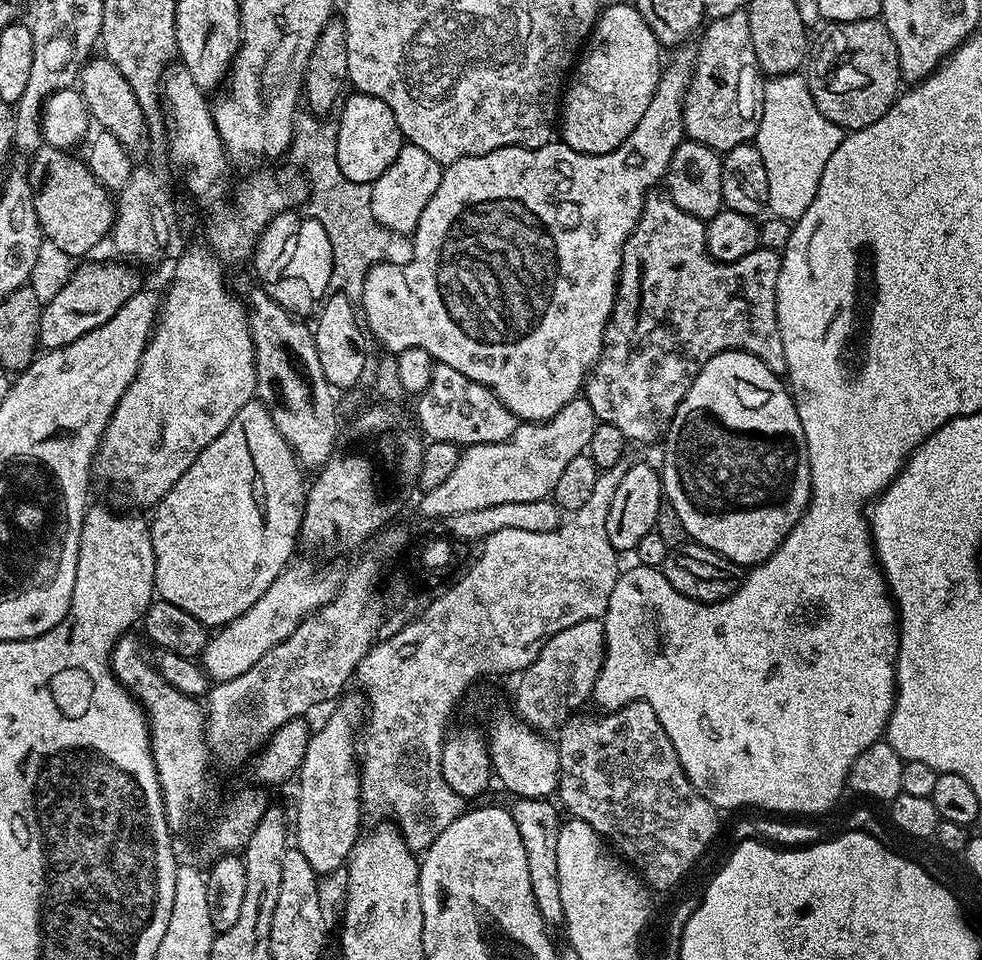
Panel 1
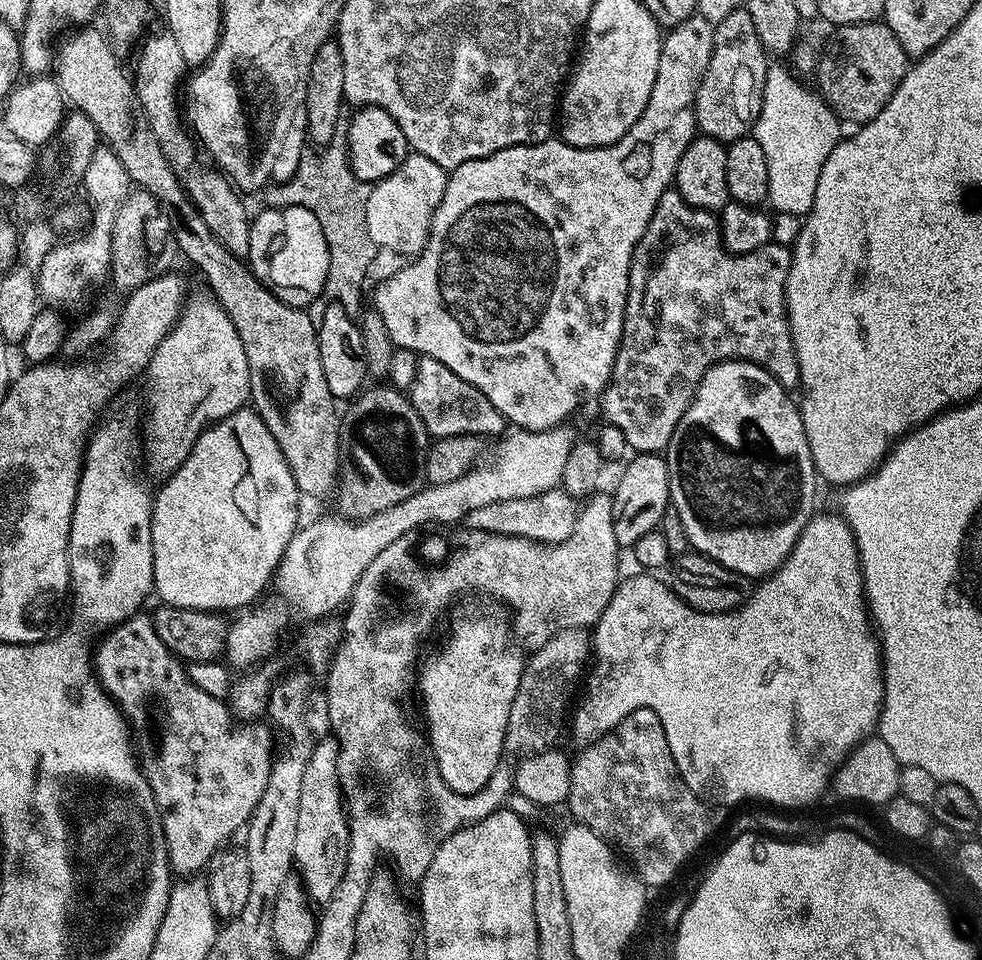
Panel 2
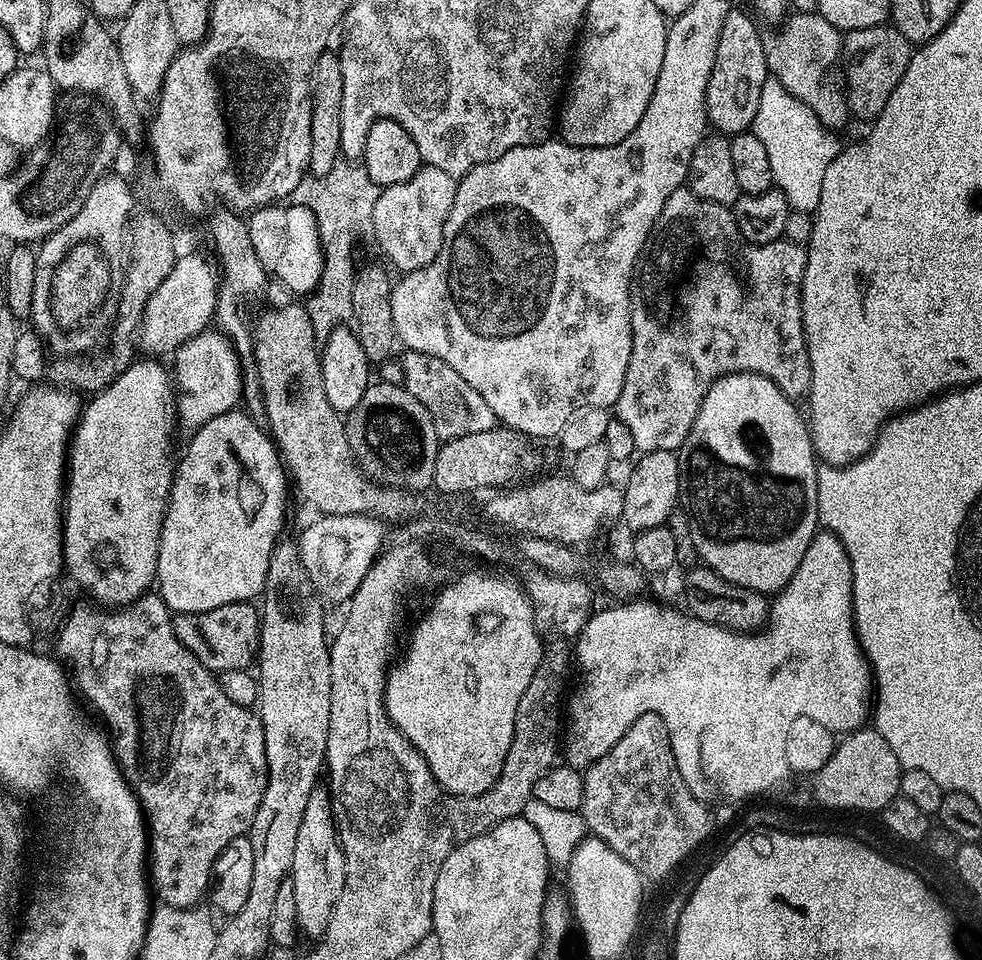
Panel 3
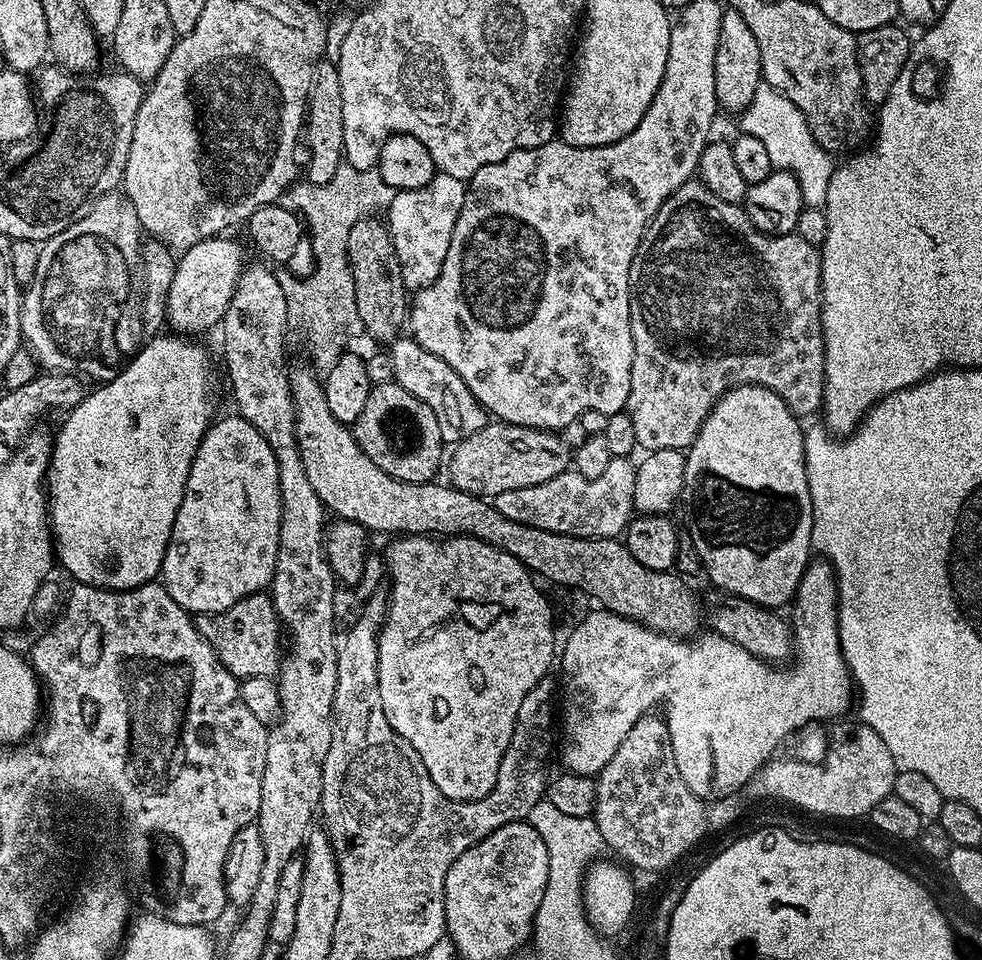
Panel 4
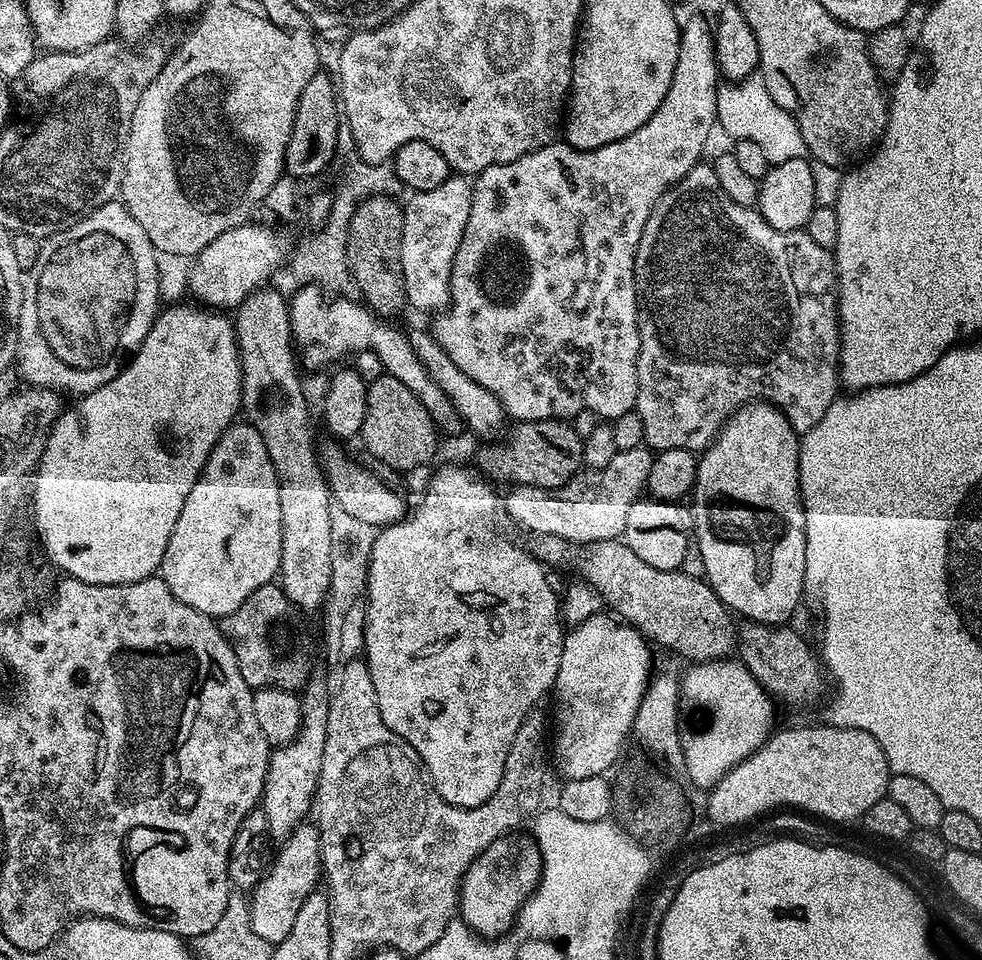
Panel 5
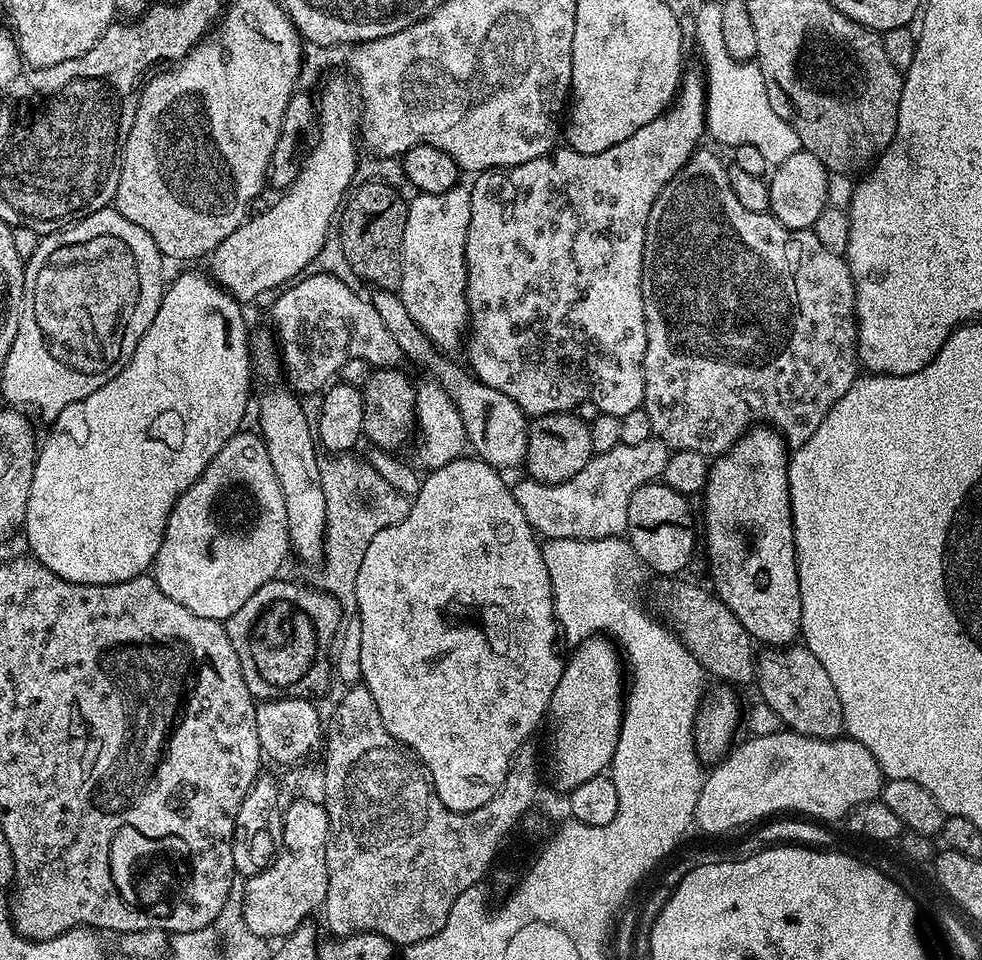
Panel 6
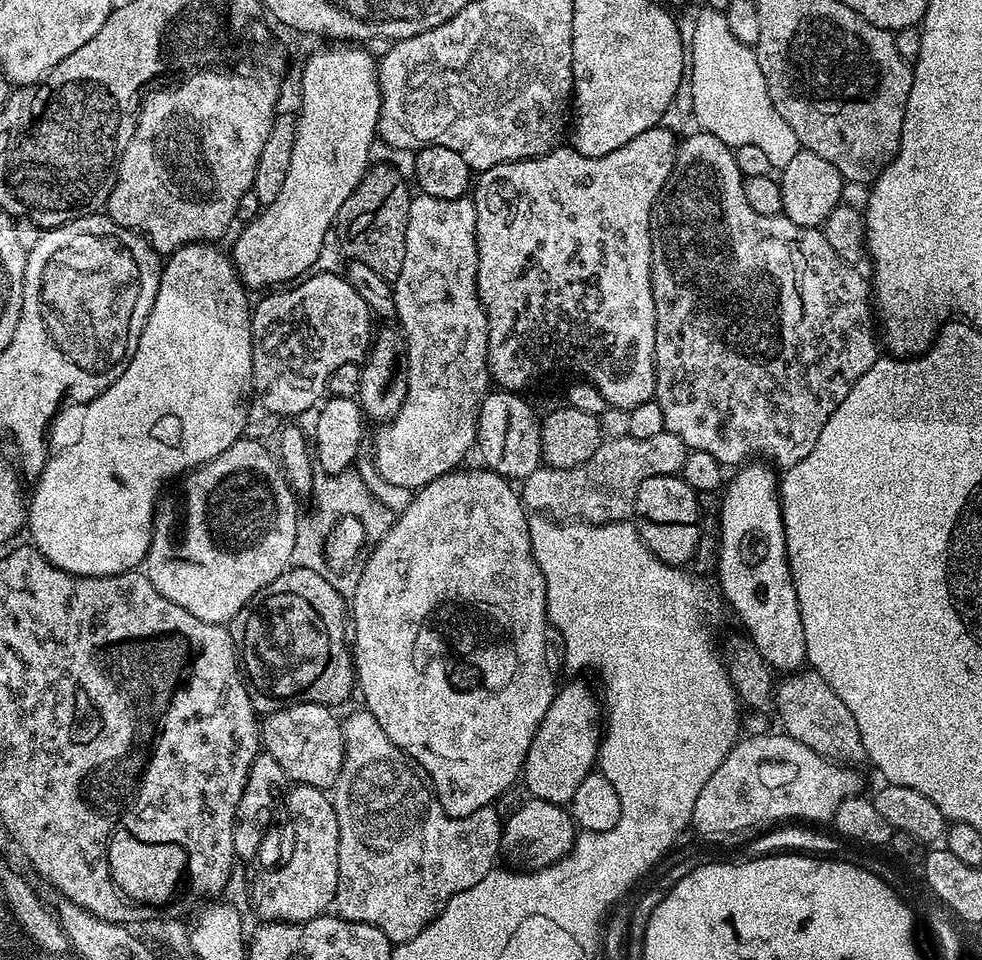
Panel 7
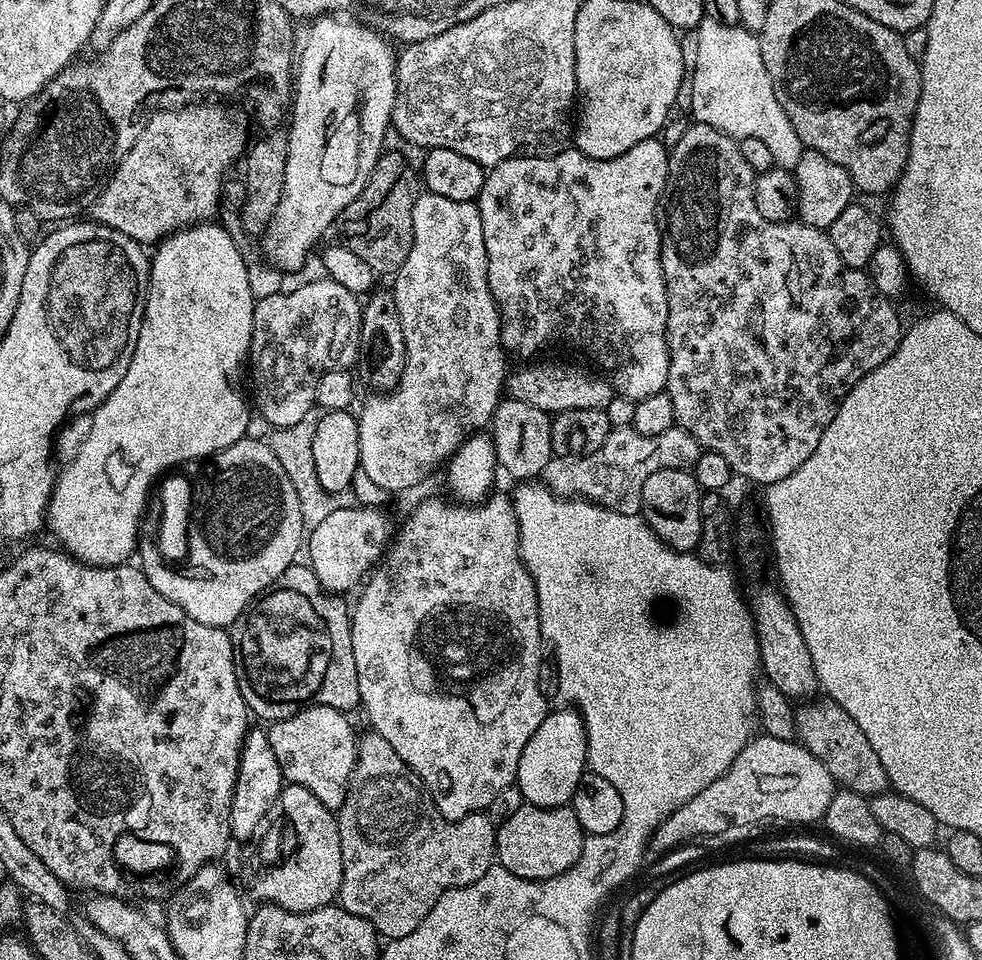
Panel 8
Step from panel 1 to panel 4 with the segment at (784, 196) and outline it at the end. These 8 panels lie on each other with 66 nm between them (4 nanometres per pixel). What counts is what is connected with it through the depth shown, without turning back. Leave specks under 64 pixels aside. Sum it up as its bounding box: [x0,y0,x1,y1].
[738,82,838,209]

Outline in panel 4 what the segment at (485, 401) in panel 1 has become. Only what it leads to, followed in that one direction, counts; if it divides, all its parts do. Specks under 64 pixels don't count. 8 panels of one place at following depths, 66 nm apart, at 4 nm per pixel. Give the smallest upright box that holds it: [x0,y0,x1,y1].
[390,334,489,446]

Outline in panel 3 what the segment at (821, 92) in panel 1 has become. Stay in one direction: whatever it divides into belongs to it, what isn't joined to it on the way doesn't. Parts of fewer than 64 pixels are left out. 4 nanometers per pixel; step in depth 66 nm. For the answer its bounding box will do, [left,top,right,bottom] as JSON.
[846,23,914,122]

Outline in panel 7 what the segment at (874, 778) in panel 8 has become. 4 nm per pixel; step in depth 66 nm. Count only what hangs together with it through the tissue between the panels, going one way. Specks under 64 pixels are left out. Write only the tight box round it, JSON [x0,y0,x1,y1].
[774,670,865,765]

